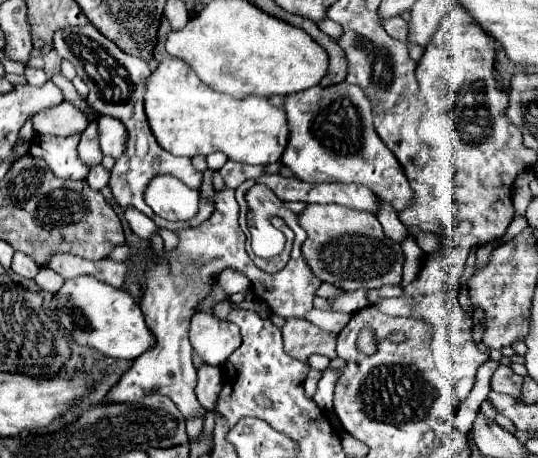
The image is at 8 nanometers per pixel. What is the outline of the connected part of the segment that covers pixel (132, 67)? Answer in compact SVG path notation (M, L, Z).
M91 23L83 25L83 27L67 27L67 29L59 29L55 33L53 39L55 51L59 53L59 57L71 61L77 69L77 75L85 81L85 85L89 87L89 95L85 97L87 105L97 111L99 115L109 115L109 117L117 117L123 121L123 125L127 127L129 139L127 139L127 149L125 153L115 161L115 167L111 169L111 181L109 187L117 199L117 203L125 209L125 207L135 207L141 213L145 213L147 217L151 217L155 221L155 225L159 227L167 227L171 231L177 229L185 229L185 227L195 227L203 221L211 217L215 205L207 199L199 199L198 213L188 221L179 221L179 223L171 223L161 219L159 215L155 215L149 205L143 201L143 191L149 185L149 181L155 175L163 175L169 173L173 177L183 179L183 183L187 183L189 187L201 187L201 173L193 169L191 159L189 157L173 157L167 151L163 151L159 147L159 143L153 139L153 133L147 125L147 117L143 111L143 95L145 95L145 87L149 81L149 67L143 59L133 57L123 53L117 45L113 45L109 39L105 39L101 33L97 33L95 27L91 27Z

